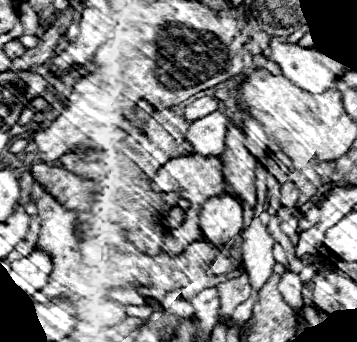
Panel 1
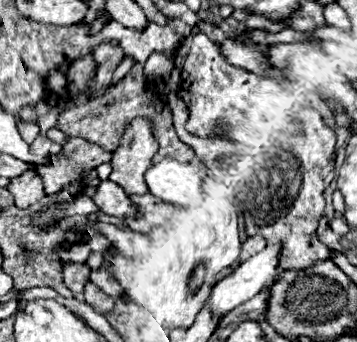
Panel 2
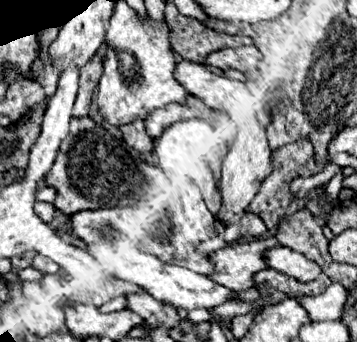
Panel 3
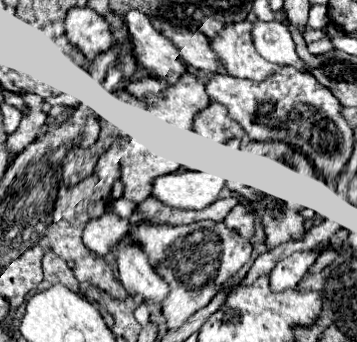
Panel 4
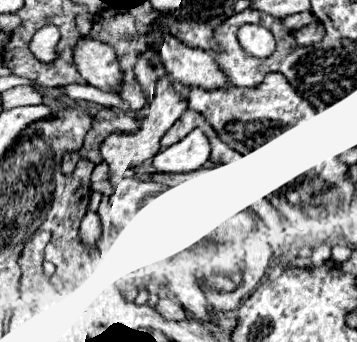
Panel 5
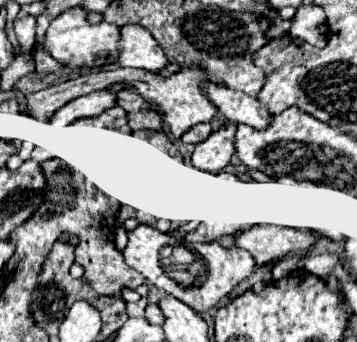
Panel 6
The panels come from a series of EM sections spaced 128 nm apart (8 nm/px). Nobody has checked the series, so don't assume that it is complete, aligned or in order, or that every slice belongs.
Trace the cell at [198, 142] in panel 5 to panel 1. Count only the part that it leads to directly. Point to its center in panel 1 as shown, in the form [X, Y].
[206, 134]

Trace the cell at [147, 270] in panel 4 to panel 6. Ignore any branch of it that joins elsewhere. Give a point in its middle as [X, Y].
[188, 332]

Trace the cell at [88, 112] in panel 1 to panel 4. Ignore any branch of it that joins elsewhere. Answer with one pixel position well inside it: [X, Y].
[290, 102]

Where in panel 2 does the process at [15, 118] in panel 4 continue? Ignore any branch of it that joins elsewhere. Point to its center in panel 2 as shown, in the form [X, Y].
[29, 132]

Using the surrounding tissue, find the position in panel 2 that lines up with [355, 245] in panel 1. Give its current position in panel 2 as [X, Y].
[28, 316]

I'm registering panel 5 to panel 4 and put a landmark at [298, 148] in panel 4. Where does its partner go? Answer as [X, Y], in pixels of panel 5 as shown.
[282, 200]

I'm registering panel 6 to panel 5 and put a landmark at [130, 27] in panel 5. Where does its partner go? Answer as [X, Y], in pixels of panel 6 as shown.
[151, 9]

